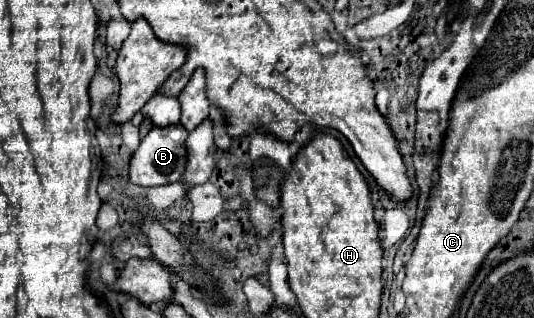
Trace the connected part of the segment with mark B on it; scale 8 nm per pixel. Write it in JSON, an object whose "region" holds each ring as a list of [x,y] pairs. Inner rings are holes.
{"region":[[[181,125],[171,127],[153,127],[139,143],[139,147],[131,153],[129,163],[129,181],[141,187],[157,187],[179,181],[185,171],[185,139],[187,131]]]}

